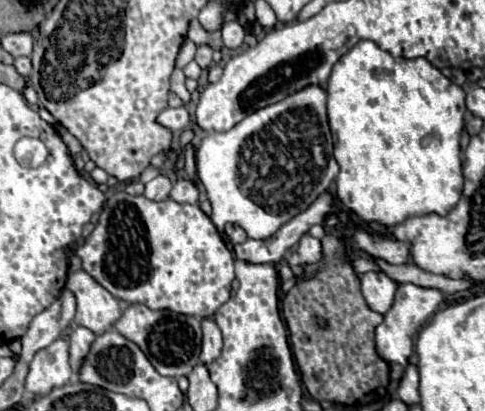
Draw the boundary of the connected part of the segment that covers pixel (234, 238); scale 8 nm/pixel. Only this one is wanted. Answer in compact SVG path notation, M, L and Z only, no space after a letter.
M228 223L228 225L226 225L224 233L226 233L226 237L230 239L230 243L232 243L232 245L236 245L236 243L244 243L244 241L248 239L248 237L246 237L246 233L244 233L238 225L232 225L232 223Z

